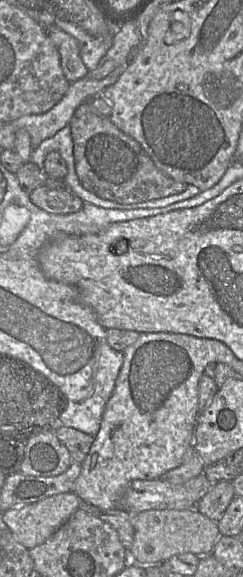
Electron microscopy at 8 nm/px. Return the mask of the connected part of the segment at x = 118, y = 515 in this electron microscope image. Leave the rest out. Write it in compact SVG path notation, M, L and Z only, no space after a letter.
M83 500L80 502L79 509L109 523L117 531L123 546L127 550L130 549L134 539L134 527L128 511L125 509L104 510Z

